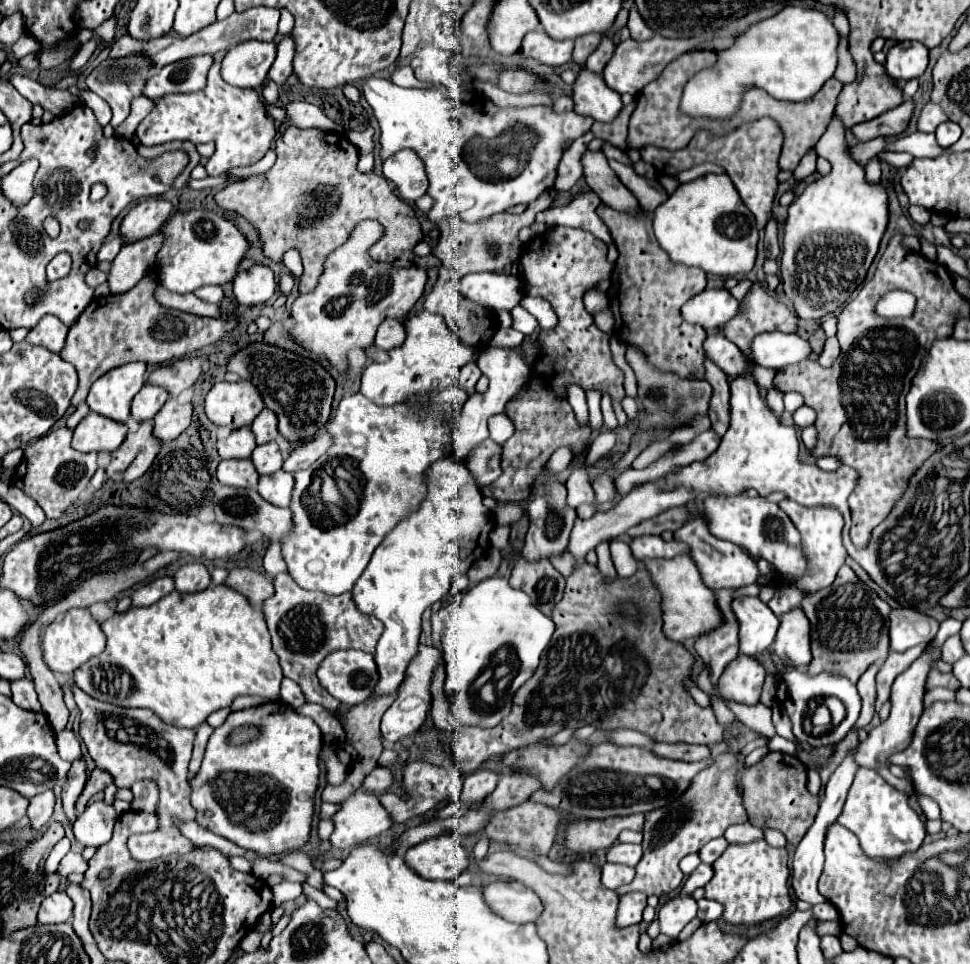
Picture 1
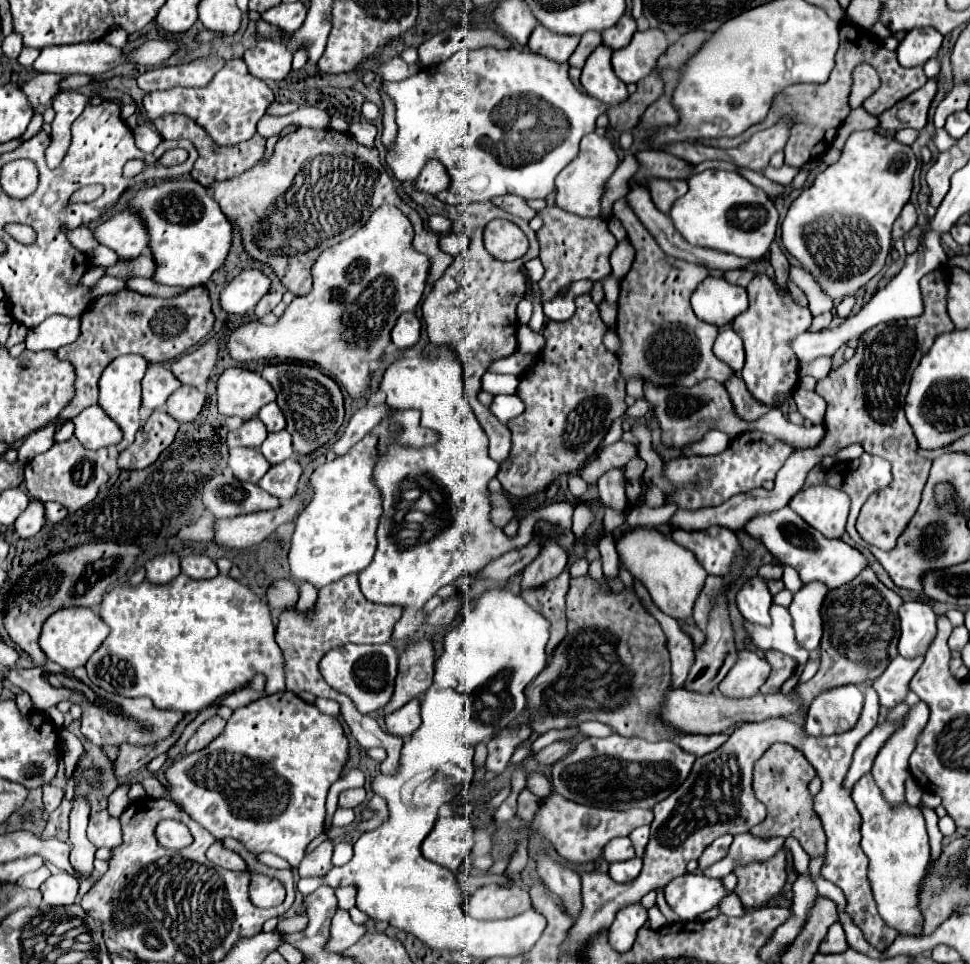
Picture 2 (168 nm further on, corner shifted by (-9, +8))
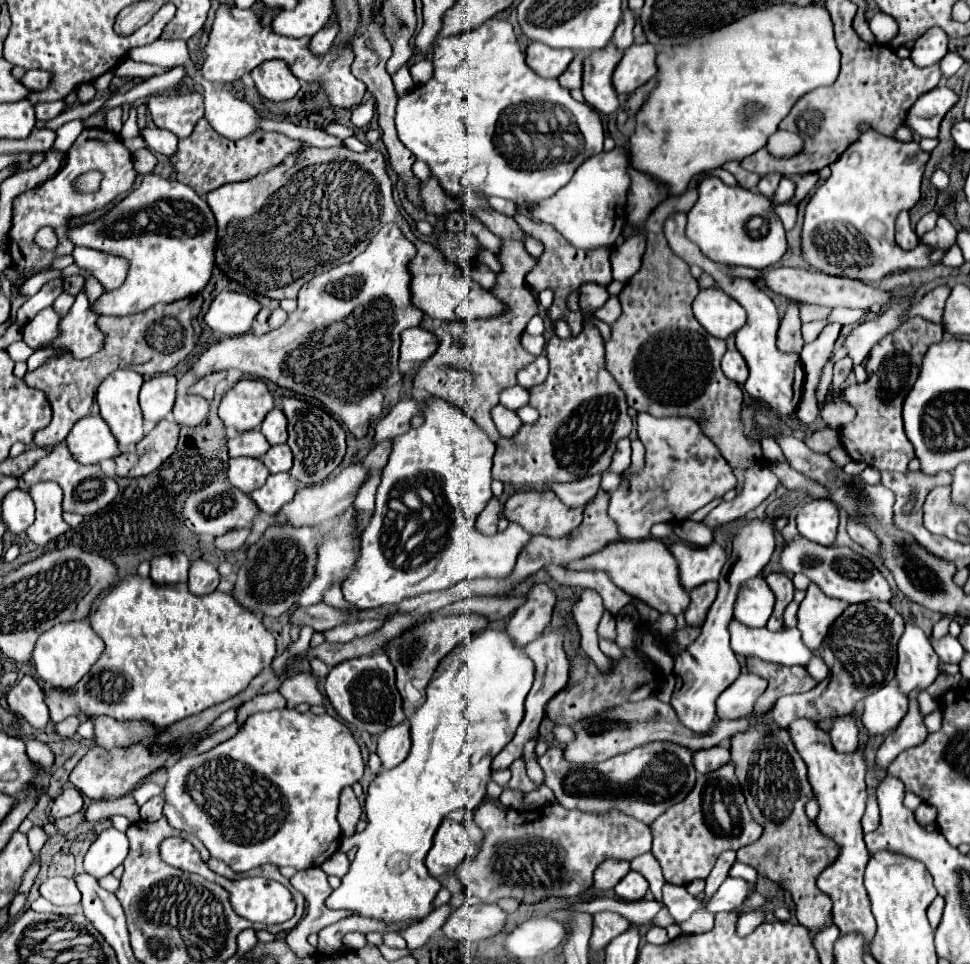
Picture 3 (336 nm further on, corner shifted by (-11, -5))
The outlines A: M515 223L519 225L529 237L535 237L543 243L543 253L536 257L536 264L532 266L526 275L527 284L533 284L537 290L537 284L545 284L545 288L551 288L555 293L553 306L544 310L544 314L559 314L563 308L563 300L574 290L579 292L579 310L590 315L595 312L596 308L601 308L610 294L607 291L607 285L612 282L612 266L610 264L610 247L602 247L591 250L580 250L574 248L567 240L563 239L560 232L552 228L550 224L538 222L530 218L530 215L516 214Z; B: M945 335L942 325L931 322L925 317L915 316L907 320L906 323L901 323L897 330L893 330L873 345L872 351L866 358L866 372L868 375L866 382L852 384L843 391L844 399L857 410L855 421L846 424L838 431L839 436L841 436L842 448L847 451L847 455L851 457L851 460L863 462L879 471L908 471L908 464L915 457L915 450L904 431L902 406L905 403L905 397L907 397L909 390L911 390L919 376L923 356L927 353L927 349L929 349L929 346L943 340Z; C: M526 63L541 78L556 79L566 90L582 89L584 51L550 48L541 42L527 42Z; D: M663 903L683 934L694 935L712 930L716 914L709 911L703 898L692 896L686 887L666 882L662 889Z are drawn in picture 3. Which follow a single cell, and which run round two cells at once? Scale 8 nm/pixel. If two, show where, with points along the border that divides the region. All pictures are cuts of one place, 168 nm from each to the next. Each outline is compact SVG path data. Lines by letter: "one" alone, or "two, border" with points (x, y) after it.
A: two, border (605, 287), (595, 281), (587, 281), (577, 289)
B: one
C: two, border (575, 52), (564, 70), (555, 78)
D: two, border (703, 902), (687, 919), (679, 924)

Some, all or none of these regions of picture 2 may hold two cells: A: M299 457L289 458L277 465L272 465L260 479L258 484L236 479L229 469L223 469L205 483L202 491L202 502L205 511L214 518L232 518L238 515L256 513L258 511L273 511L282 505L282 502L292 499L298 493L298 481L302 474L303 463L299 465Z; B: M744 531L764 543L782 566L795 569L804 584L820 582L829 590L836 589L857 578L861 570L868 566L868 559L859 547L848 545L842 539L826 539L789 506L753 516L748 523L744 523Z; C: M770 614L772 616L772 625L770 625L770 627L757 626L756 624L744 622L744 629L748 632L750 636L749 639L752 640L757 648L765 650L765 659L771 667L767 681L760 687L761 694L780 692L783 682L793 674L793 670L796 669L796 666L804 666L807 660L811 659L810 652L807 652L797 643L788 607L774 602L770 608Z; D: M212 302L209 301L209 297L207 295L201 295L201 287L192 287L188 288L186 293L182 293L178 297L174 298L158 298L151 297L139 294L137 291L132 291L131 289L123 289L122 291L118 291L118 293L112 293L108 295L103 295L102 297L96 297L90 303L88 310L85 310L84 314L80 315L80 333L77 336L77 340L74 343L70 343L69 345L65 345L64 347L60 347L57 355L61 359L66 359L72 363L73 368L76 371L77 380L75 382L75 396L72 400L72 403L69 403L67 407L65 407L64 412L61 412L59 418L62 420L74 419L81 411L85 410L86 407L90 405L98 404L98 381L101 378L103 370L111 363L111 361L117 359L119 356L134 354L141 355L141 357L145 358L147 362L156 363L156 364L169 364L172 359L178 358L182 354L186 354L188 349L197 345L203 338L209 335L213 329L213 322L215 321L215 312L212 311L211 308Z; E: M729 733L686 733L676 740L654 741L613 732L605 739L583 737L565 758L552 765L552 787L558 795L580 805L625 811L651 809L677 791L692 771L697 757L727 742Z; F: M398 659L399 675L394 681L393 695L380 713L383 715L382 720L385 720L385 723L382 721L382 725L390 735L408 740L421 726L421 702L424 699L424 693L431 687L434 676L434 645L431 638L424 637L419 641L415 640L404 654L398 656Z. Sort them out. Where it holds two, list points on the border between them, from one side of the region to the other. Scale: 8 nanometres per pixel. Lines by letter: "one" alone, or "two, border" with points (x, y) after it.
A: two, border (257, 484), (269, 493), (281, 502)
B: one
C: two, border (765, 650), (774, 649), (783, 652), (797, 664)
D: one
E: two, border (675, 740), (683, 750), (697, 756)
F: two, border (423, 696), (416, 696), (383, 716)

